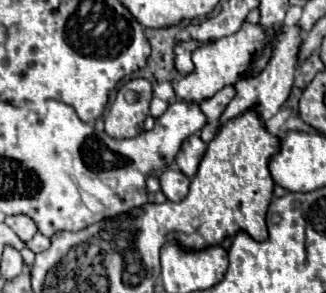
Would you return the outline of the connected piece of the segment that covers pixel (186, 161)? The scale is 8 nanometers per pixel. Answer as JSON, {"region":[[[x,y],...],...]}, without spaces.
{"region":[[[190,136],[184,144],[182,144],[182,148],[180,148],[180,152],[178,152],[178,156],[176,156],[176,166],[186,174],[186,176],[194,176],[196,174],[196,170],[198,170],[198,162],[202,160],[202,156],[204,156],[204,150],[206,150],[206,144],[198,138],[198,136]]]}

